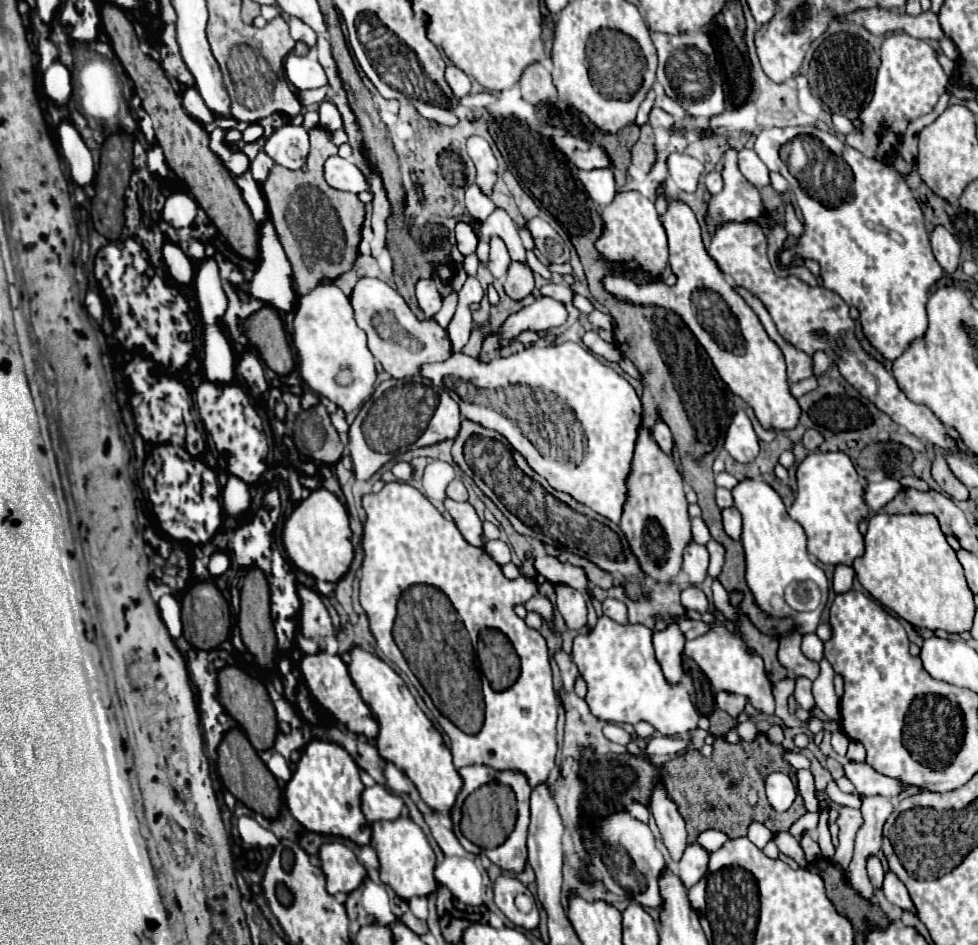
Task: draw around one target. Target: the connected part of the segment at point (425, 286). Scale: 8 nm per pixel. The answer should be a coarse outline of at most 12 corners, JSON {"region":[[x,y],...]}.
{"region":[[434,280],[416,284],[416,298],[426,318],[442,306]]}

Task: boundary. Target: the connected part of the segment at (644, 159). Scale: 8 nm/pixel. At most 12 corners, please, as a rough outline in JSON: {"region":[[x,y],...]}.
{"region":[[642,124],[632,146],[632,164],[648,172],[654,164],[654,134]]}

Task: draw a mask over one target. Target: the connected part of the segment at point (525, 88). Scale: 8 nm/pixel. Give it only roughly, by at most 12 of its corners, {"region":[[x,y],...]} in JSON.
{"region":[[534,62],[520,78],[530,104],[556,102],[550,70]]}

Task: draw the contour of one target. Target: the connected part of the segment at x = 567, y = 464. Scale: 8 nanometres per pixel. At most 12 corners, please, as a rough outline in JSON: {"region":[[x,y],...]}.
{"region":[[574,342],[418,376],[618,524],[644,412]]}

